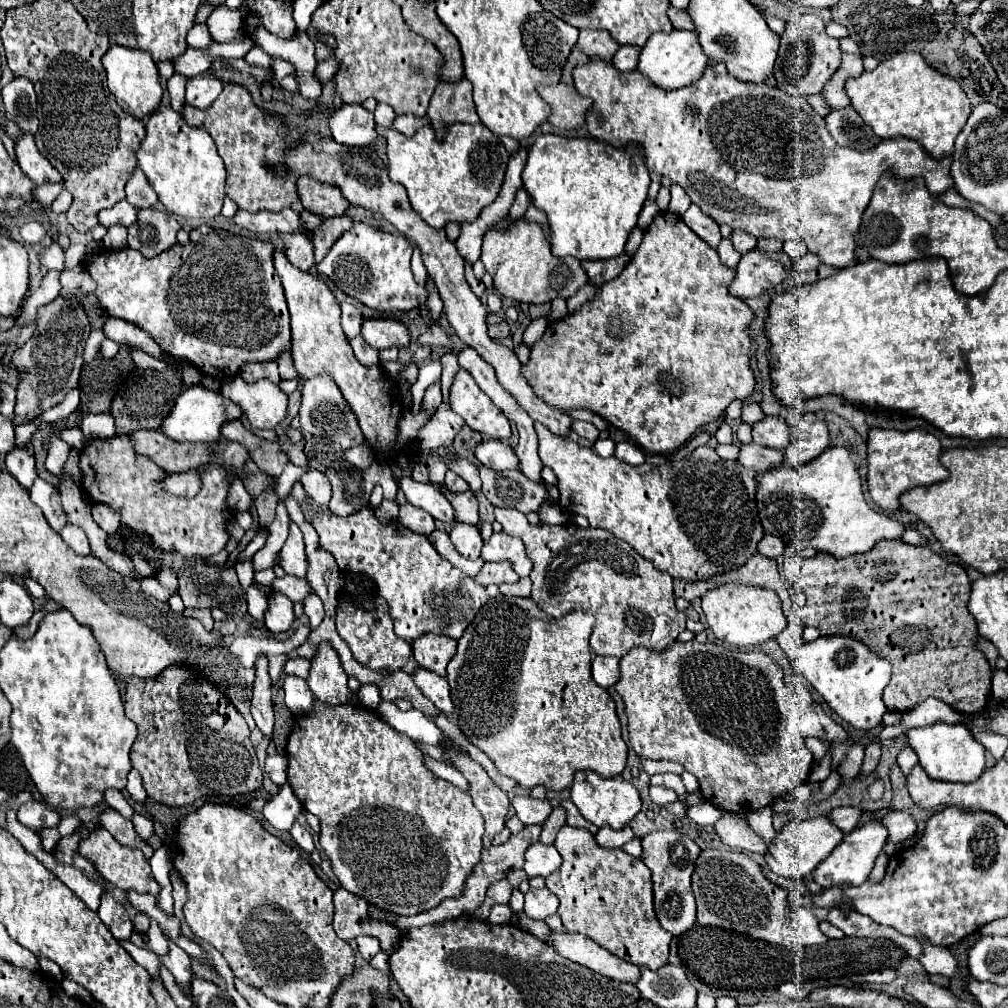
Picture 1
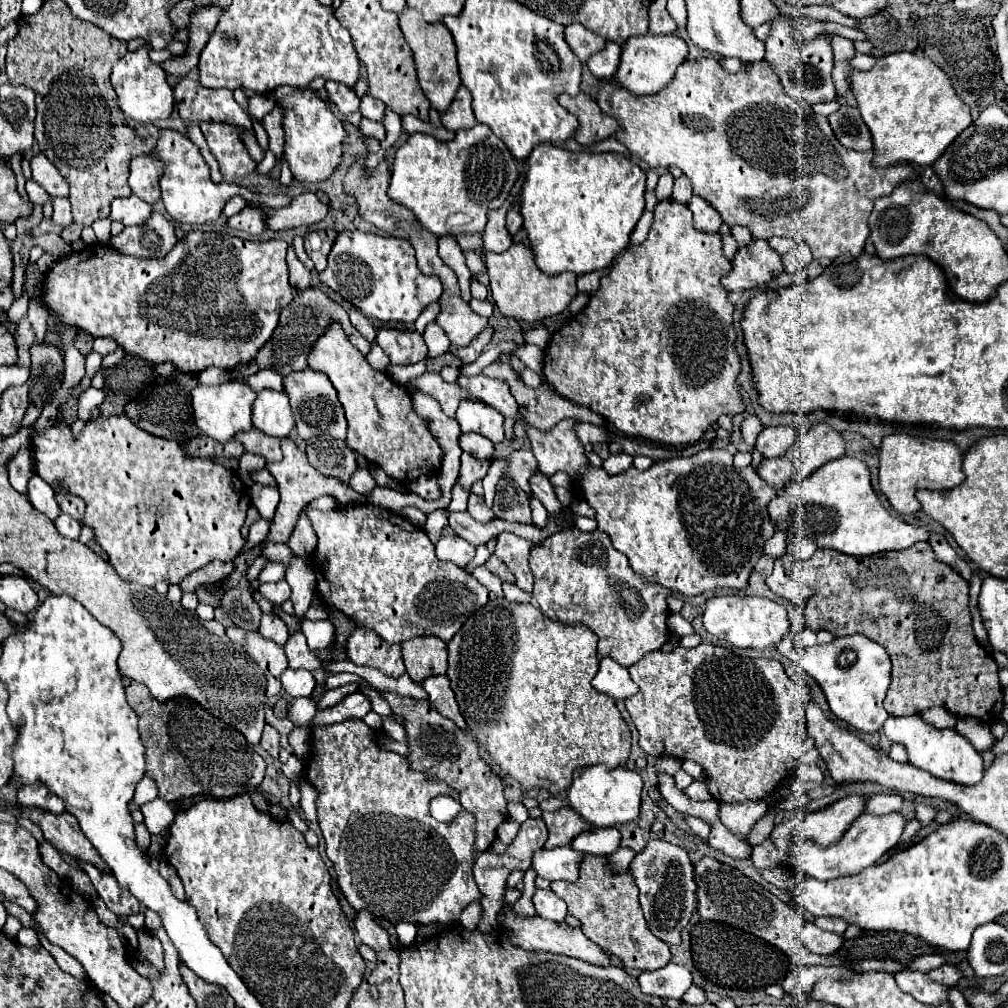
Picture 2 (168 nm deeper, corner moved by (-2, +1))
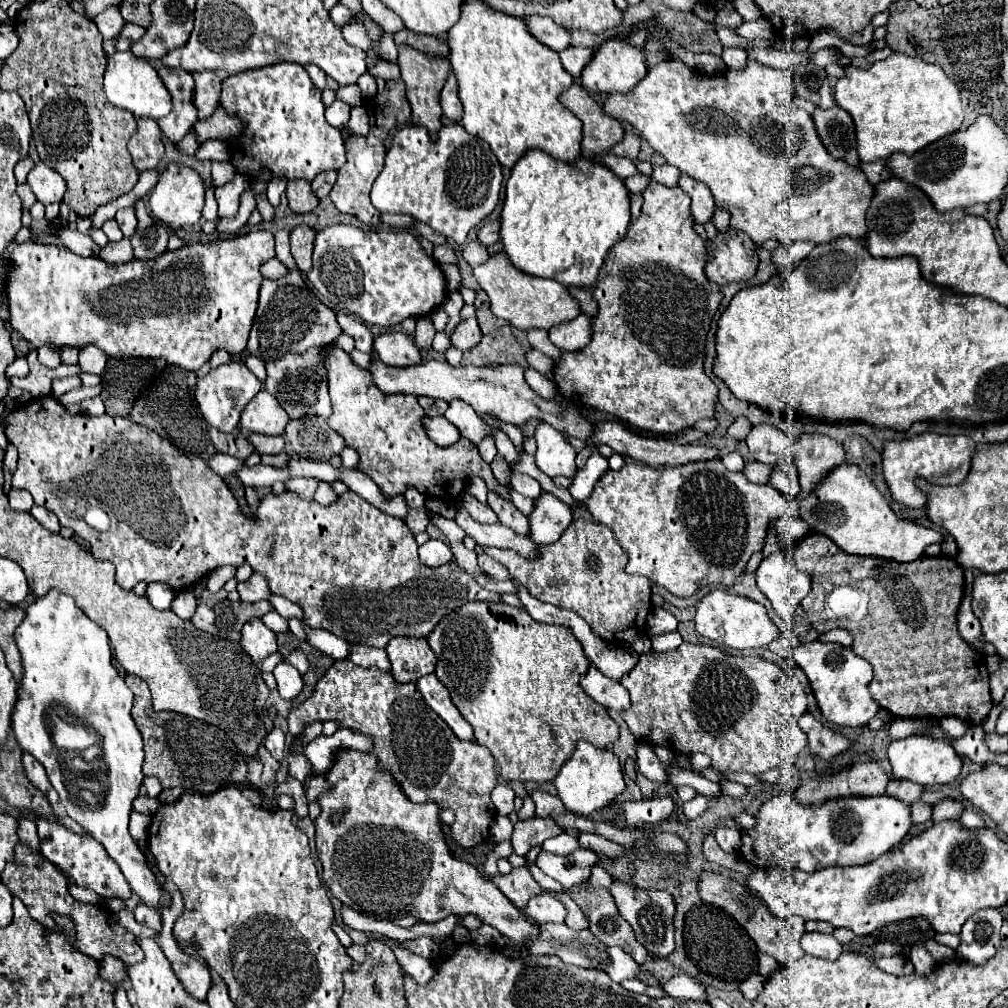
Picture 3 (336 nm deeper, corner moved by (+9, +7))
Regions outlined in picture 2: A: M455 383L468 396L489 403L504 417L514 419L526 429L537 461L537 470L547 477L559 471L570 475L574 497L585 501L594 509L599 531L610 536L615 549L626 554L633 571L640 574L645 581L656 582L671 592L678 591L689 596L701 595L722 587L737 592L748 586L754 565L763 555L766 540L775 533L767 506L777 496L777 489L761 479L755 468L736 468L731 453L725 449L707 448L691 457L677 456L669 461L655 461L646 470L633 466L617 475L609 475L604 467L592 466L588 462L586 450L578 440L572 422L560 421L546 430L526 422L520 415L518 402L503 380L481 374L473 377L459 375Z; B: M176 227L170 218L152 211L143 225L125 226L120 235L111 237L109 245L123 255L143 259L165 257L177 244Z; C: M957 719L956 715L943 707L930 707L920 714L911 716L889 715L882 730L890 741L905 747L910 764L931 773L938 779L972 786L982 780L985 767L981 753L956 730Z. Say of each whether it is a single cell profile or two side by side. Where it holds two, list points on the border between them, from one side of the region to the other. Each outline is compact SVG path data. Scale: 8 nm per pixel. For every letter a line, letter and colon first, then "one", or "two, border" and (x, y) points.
A: one
B: one
C: two, border (919, 714), (923, 720), (938, 728), (954, 728)

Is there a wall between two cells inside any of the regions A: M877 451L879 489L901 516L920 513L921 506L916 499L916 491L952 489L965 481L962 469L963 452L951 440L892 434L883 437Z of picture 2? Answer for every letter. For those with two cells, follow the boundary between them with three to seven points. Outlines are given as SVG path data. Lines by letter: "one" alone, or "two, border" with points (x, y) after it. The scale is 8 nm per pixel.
A: one

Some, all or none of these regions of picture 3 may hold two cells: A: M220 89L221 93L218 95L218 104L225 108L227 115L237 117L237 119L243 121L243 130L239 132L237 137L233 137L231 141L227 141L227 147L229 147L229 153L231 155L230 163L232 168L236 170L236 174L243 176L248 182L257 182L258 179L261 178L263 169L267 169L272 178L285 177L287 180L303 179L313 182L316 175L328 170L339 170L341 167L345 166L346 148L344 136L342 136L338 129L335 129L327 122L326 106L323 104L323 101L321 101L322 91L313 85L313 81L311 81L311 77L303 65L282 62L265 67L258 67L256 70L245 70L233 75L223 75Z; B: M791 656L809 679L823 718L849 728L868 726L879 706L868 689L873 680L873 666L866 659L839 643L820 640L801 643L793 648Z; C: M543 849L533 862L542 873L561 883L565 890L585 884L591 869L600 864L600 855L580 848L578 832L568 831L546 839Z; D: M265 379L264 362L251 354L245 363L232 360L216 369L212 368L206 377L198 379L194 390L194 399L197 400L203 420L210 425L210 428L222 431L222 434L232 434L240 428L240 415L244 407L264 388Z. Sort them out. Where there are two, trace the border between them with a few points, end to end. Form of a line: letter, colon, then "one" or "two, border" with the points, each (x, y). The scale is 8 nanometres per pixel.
A: one
B: one
C: two, border (580, 848), (572, 850), (567, 855), (542, 851)
D: two, border (245, 363), (253, 373), (263, 382)

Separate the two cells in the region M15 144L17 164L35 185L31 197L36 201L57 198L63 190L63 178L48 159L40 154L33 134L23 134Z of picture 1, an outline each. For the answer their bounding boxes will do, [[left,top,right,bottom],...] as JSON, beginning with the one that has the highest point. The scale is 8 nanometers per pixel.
[[15,134,63,186],[31,183,63,201]]

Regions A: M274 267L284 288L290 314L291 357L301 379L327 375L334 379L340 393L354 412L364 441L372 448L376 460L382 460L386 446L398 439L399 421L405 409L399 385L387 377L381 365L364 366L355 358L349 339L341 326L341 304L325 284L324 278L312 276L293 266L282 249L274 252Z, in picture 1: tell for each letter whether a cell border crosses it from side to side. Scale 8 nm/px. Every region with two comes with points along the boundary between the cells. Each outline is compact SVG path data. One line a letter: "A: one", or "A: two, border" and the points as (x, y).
A: one

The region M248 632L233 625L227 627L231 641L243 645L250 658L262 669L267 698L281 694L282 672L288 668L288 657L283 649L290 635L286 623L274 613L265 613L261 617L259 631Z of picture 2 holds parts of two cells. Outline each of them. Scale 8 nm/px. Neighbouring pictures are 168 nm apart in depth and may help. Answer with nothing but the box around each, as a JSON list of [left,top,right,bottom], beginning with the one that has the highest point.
[[259,613,290,646],[227,625,288,698]]

